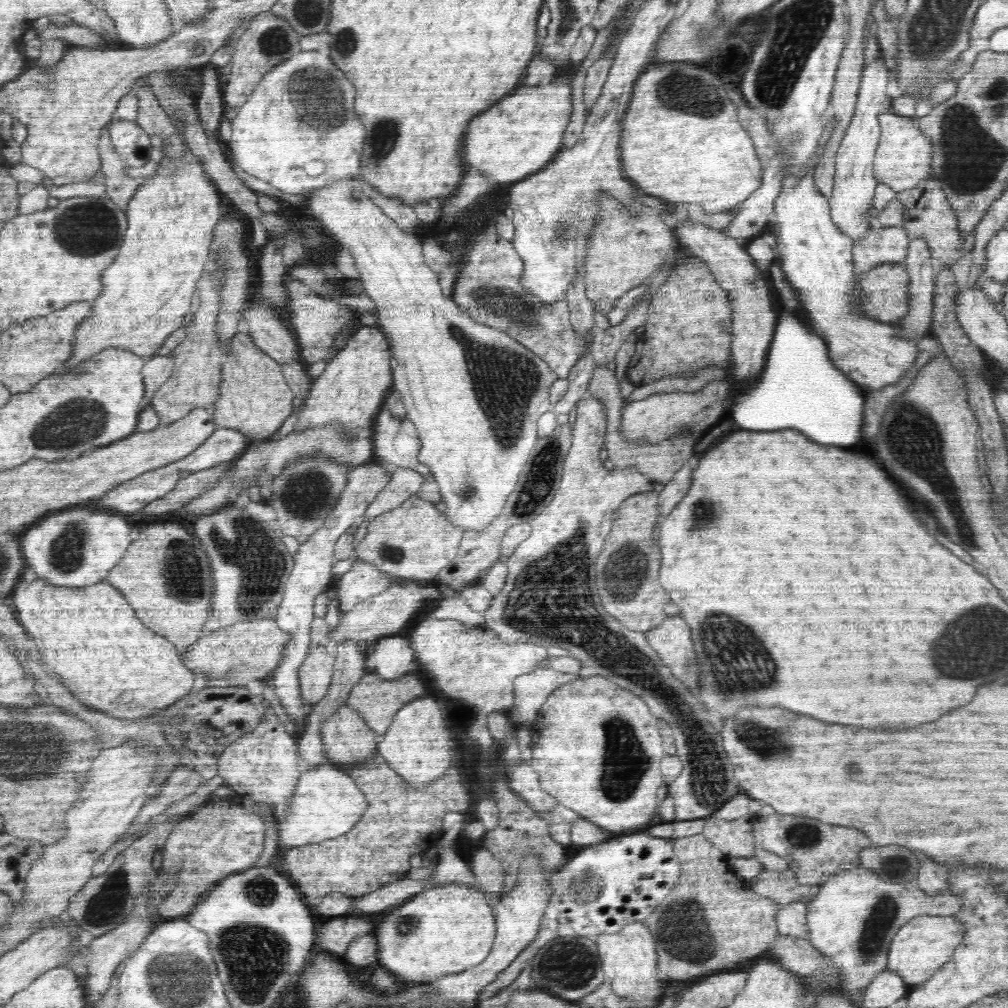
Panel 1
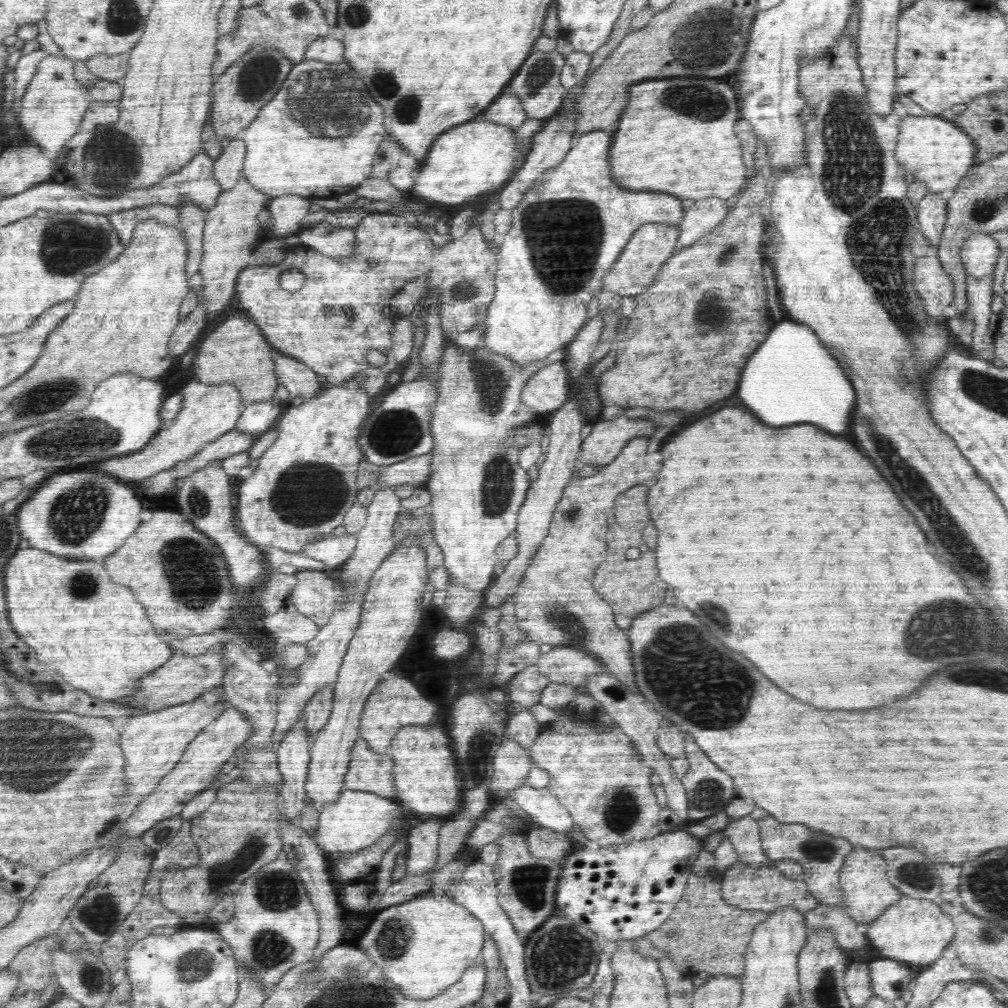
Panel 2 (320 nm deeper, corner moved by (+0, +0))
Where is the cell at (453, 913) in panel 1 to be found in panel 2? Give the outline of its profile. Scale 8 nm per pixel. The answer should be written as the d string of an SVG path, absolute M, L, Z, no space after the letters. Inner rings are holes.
M424 894L374 913L357 945L374 961L375 971L406 994L406 998L428 1000L462 978L464 970L480 954L482 942L482 922L464 906L446 895L438 898Z

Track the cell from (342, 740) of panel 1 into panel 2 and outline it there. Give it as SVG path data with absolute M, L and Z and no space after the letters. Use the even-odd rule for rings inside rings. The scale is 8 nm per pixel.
M359 737L352 746L348 772L344 778L345 788L397 800L393 766L390 754L378 754L368 746L366 740Z

